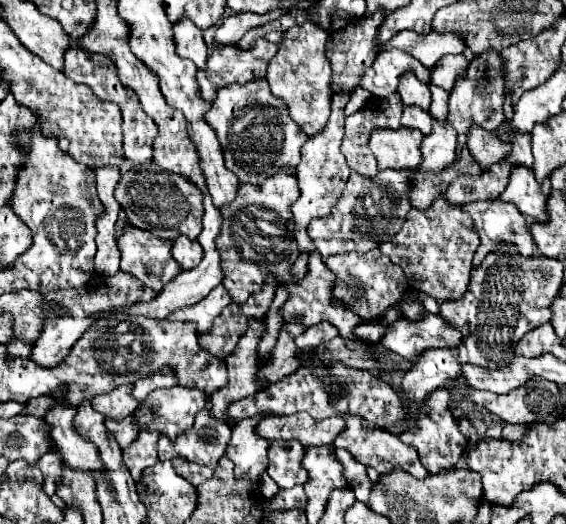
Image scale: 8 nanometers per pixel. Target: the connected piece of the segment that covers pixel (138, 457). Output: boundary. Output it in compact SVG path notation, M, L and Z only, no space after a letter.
M141 431L139 437L133 441L133 445L123 449L123 461L135 481L139 481L141 471L145 467L151 467L157 463L157 449L155 449L157 439L159 439L159 433Z

